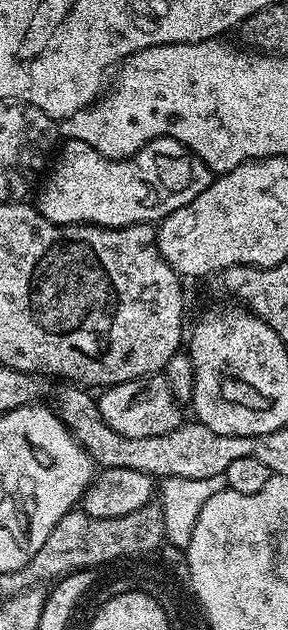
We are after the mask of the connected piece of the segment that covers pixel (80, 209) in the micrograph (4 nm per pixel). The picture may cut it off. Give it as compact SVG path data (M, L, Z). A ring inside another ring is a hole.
M172 137L153 139L141 151L120 161L101 155L89 143L67 141L64 146L46 174L47 182L45 177L38 186L39 198L33 201L39 214L54 225L102 225L105 229L120 229L126 225L158 223L197 199L213 180L207 164Z

